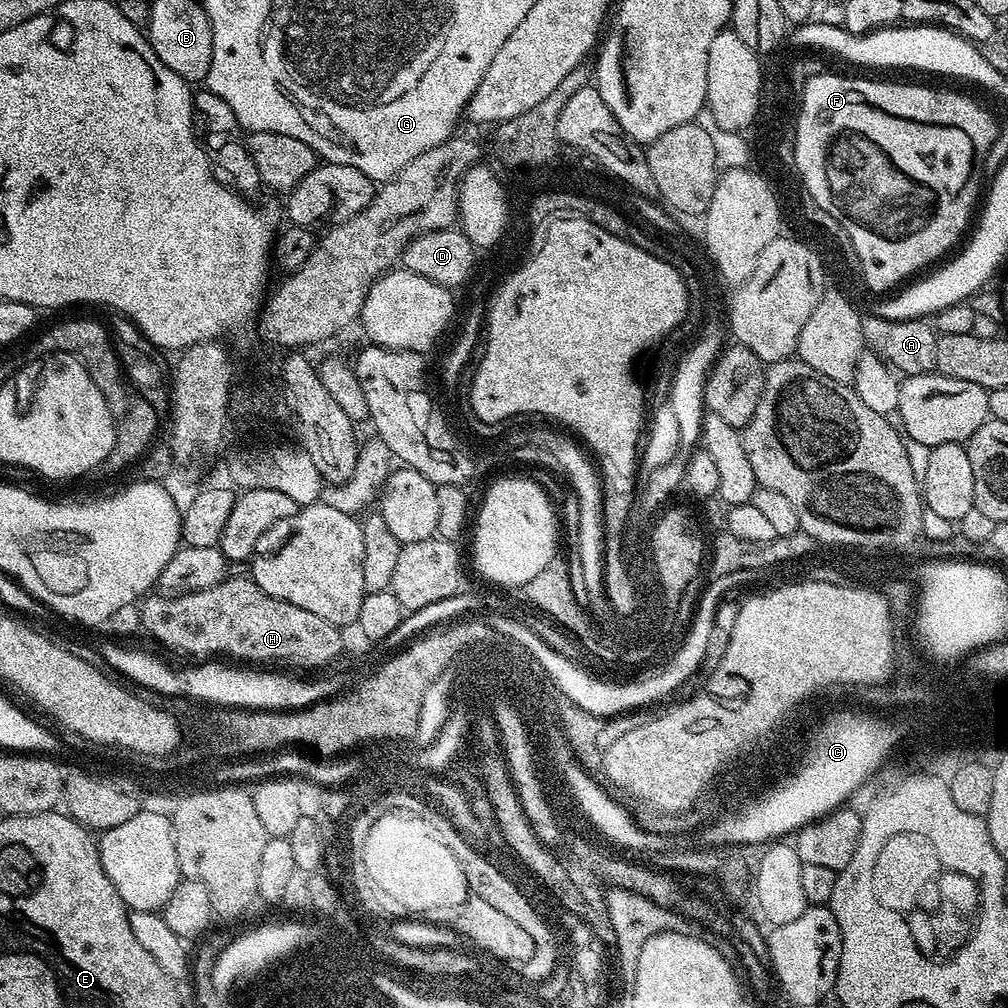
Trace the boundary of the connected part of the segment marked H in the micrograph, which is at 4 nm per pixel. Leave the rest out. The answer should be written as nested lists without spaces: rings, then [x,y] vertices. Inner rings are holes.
[[[247,575],[225,578],[220,584],[196,592],[149,594],[140,604],[140,627],[172,652],[185,652],[194,658],[231,658],[256,666],[324,668],[344,648],[341,629],[294,606],[270,598]]]

